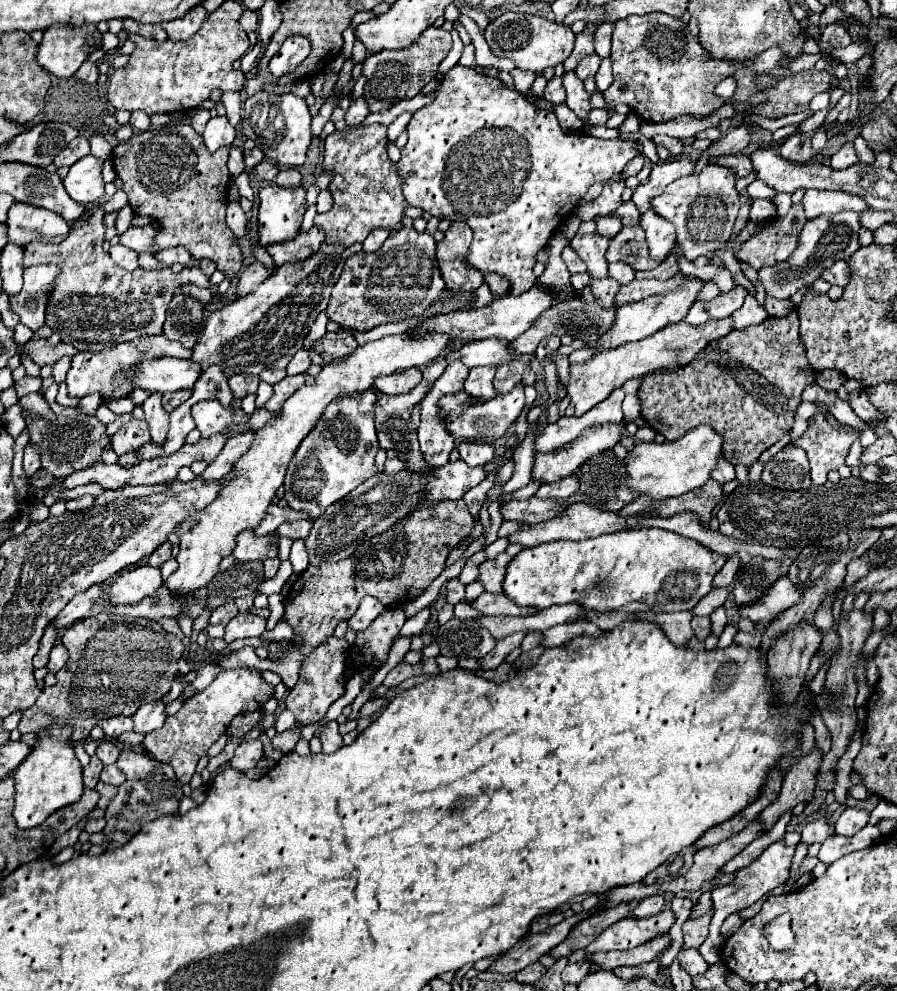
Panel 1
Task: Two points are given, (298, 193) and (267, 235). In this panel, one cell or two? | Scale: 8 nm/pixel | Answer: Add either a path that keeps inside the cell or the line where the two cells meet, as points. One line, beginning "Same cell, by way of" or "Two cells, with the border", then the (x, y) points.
Same cell, by way of (291, 207), (277, 214)

